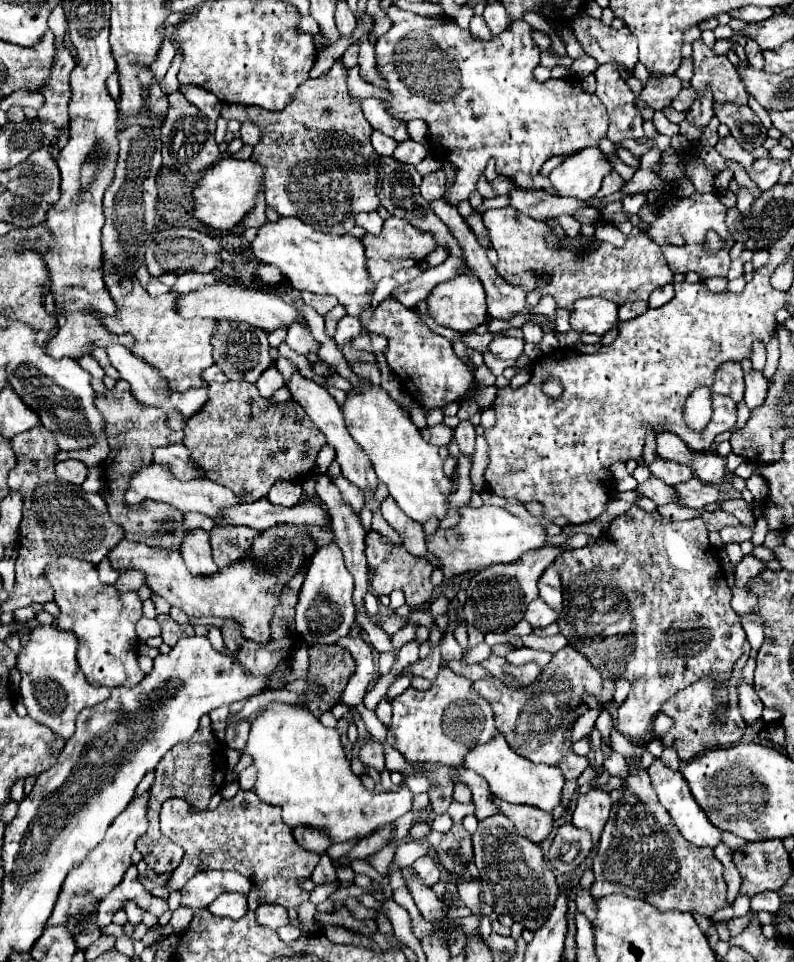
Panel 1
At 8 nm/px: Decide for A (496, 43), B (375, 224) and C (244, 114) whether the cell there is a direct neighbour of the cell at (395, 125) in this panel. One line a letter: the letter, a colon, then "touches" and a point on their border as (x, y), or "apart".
A: touches (391, 113)
B: apart
C: touches (364, 116)

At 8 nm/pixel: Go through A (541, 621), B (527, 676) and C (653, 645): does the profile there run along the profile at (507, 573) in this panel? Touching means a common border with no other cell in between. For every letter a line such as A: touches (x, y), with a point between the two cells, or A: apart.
A: touches (527, 606)
B: apart
C: touches (559, 555)

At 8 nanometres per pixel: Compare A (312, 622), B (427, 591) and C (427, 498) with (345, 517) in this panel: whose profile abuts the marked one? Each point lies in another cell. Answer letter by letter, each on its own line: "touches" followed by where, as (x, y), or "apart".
A: touches (349, 572)
B: touches (365, 553)
C: apart

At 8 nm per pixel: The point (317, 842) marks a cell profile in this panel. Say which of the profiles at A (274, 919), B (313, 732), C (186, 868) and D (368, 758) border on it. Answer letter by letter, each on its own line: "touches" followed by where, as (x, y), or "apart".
A: apart
B: touches (316, 828)
C: touches (302, 846)
D: apart

